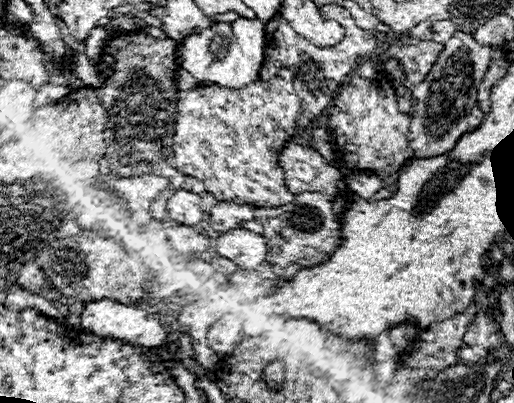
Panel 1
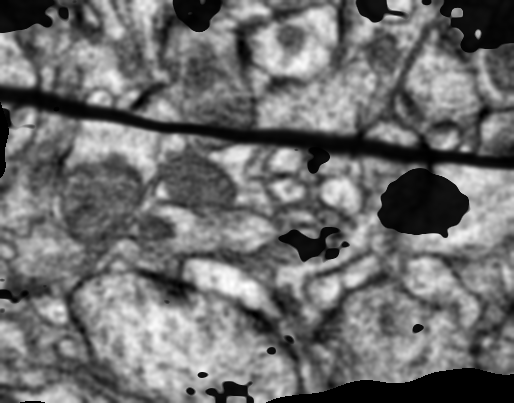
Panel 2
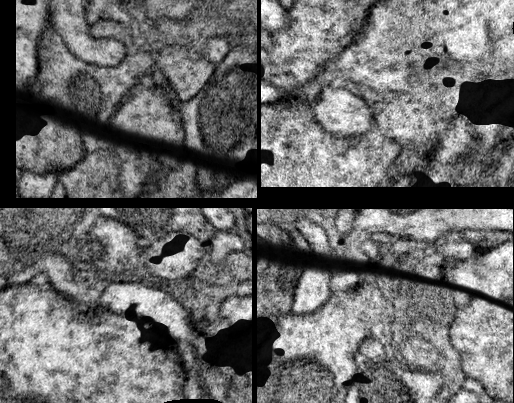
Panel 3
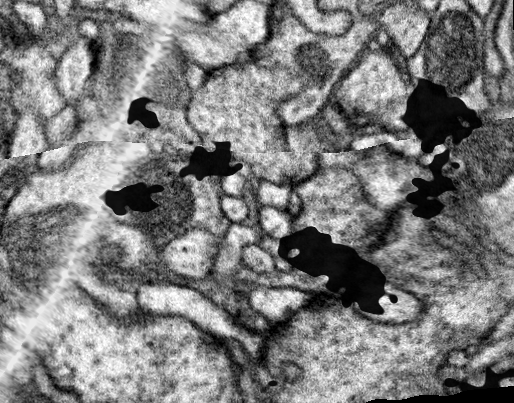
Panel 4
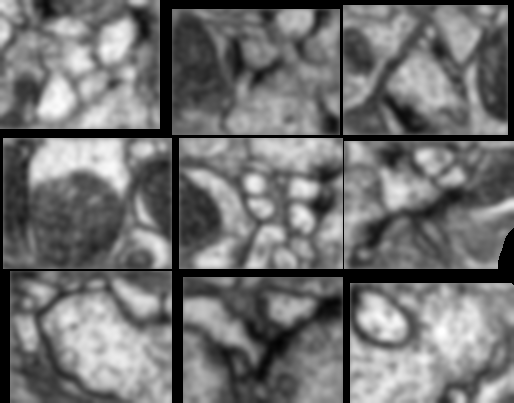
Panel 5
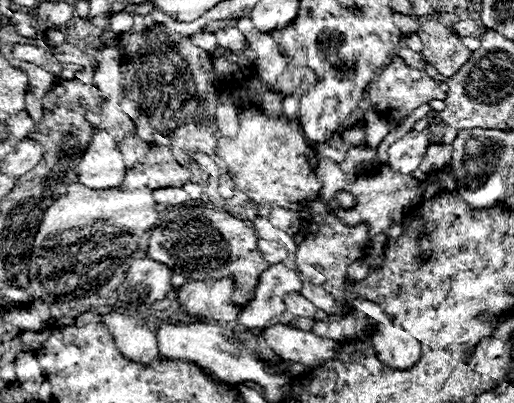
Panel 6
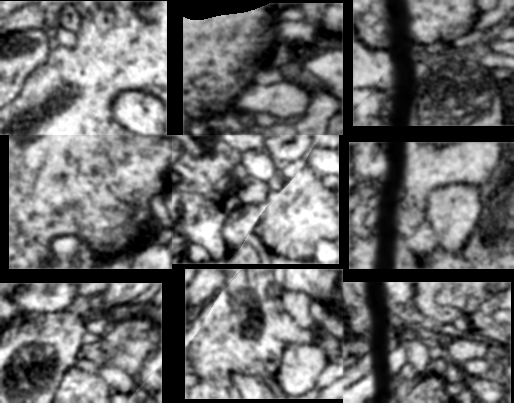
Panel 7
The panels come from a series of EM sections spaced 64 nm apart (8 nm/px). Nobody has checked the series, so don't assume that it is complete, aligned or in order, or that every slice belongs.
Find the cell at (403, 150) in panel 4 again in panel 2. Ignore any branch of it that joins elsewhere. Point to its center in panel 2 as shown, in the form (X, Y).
(442, 143)

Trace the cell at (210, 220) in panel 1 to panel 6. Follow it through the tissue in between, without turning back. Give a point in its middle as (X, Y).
(287, 220)

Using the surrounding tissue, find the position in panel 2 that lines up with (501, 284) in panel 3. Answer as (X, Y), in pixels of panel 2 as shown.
(310, 51)

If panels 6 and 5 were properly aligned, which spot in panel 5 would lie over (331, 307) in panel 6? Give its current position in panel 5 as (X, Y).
(313, 260)

